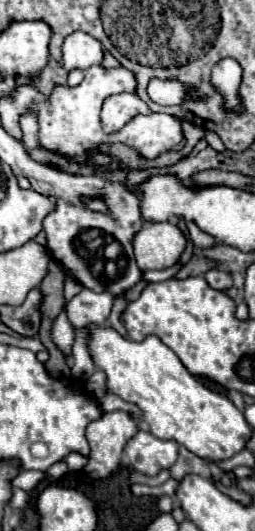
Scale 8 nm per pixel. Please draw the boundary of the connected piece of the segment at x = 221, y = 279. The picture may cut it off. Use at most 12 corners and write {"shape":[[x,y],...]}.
{"shape":[[211,269],[205,277],[207,285],[227,291],[233,285],[231,275],[223,269]]}

